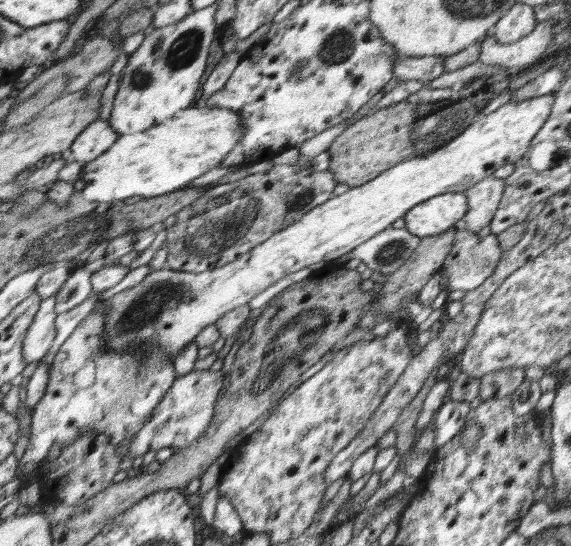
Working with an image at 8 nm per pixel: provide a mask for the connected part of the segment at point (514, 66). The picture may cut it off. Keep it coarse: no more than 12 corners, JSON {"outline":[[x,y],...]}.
{"outline":[[553,20],[542,21],[511,44],[485,34],[479,61],[509,74],[545,59]]}

